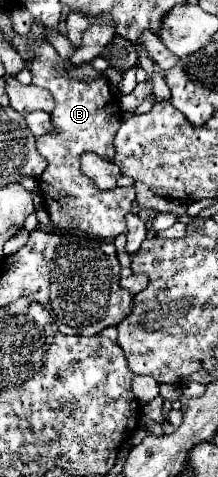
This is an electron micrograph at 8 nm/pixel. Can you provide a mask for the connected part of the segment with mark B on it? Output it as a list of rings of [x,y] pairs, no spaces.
[[[48,42],[34,46],[34,58],[36,62],[30,68],[32,84],[50,90],[56,100],[56,108],[50,114],[54,126],[52,132],[36,138],[36,150],[48,162],[46,170],[36,178],[36,182],[50,222],[58,228],[80,228],[82,232],[100,238],[116,238],[118,234],[126,234],[124,216],[130,212],[130,206],[136,200],[135,187],[98,190],[80,170],[80,156],[86,152],[94,152],[106,160],[114,158],[112,142],[122,122],[118,96],[112,92],[104,74],[96,76],[94,80],[70,78],[66,70],[60,70],[66,60],[62,60]]]

